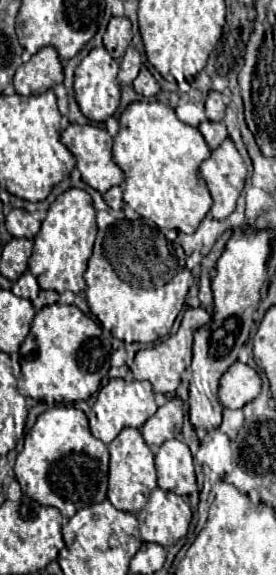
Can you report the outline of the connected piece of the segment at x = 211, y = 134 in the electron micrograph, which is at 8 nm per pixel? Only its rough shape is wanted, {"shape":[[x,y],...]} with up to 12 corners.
{"shape":[[223,122],[199,124],[207,146],[211,150],[227,138]]}

